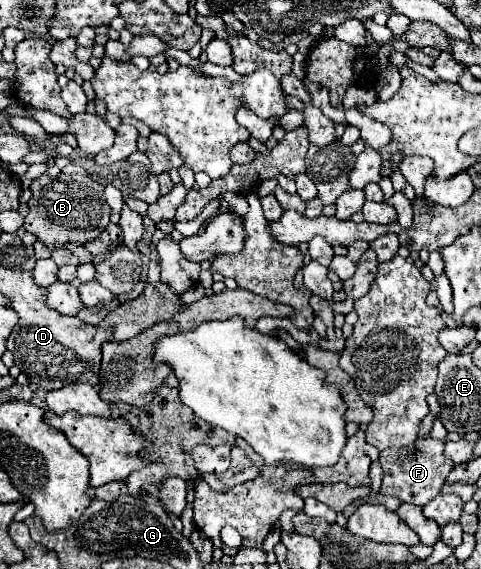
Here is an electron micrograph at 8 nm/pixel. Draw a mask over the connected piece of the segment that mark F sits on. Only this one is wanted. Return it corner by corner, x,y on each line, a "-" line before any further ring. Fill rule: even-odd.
419,438
415,444
405,448
383,450
379,462
383,462
381,466
385,470
383,486
379,492
419,506
427,504
429,498
435,498
439,494
439,488
443,486
447,474
453,470
453,462
443,456
443,442
433,438

